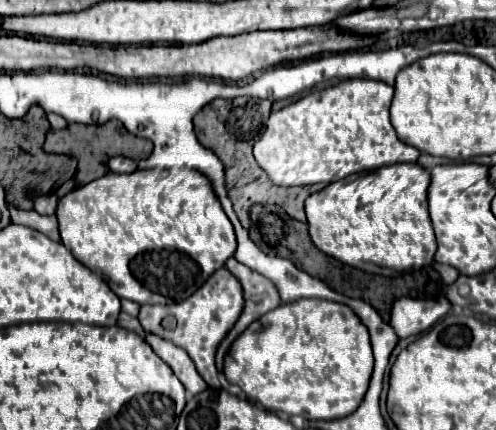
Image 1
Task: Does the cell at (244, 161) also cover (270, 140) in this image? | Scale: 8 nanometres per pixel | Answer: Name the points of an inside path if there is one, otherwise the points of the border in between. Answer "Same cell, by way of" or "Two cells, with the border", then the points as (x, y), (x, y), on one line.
Two cells, with the border (271, 112), (265, 132), (253, 145), (253, 155), (256, 162), (266, 171), (270, 180), (278, 186), (296, 187), (310, 185)

